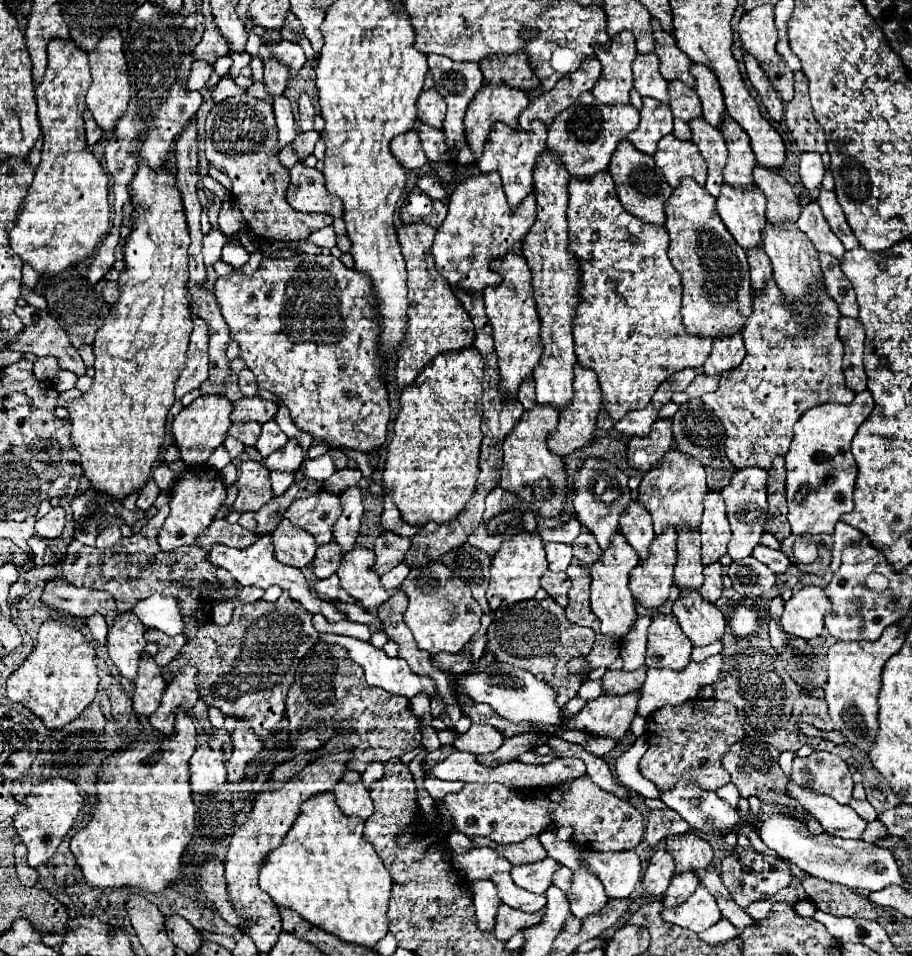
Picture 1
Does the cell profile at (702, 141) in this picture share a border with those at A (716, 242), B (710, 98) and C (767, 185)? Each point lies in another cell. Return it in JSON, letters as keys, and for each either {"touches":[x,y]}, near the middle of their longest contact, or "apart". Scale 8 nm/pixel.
{"A":{"touches":[709,193]},"B":{"touches":[708,122]},"C":"apart"}

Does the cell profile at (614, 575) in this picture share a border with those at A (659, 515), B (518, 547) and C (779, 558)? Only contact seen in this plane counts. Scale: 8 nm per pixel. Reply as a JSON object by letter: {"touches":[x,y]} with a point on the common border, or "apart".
{"A":"apart","B":"apart","C":"apart"}

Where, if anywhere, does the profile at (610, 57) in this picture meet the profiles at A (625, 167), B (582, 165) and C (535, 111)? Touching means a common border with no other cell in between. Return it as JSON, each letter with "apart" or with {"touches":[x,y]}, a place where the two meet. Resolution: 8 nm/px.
{"A":"apart","B":{"touches":[607,103]},"C":{"touches":[600,72]}}

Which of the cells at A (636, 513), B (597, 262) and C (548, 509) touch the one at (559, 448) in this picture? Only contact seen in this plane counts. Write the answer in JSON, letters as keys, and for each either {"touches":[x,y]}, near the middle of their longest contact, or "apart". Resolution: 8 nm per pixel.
{"A":"apart","B":{"touches":[598,385]},"C":{"touches":[552,432]}}

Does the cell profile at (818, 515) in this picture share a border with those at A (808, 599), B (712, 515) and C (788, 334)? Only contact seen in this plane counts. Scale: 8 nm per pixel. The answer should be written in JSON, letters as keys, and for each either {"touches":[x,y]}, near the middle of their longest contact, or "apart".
{"A":"apart","B":"apart","C":{"touches":[807,411]}}

